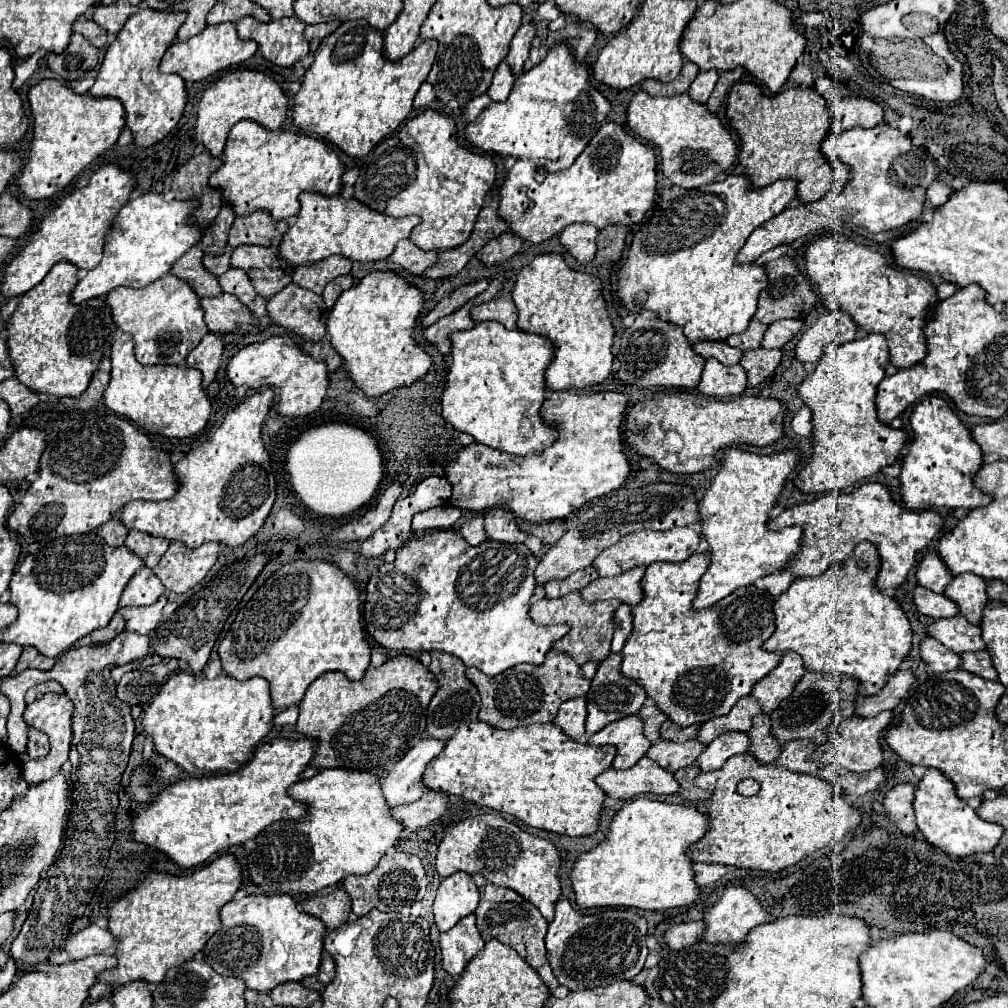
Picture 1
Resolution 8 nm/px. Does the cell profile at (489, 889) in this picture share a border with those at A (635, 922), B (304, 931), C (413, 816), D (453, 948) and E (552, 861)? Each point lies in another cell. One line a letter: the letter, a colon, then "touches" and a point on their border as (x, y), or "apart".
A: touches (547, 956)
B: apart
C: apart
D: touches (477, 929)
E: touches (516, 892)

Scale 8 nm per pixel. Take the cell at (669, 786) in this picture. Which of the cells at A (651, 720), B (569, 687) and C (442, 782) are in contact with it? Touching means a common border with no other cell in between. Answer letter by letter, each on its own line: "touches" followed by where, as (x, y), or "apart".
A: apart
B: apart
C: touches (597, 784)

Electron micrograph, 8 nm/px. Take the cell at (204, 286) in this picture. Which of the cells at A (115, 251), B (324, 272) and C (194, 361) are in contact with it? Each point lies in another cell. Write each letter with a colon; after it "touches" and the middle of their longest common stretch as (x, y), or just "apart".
A: touches (181, 256)
B: apart
C: apart

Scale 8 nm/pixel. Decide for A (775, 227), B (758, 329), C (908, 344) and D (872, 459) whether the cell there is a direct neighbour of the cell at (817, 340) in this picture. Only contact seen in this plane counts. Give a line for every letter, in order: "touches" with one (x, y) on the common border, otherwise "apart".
A: apart
B: apart
C: touches (845, 313)
D: touches (833, 343)

